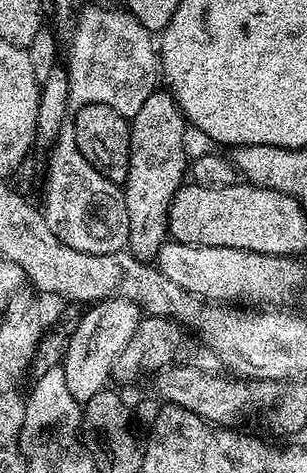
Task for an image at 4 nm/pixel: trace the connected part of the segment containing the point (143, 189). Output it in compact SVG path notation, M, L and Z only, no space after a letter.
M162 88L148 96L130 122L130 163L123 194L128 206L128 250L142 262L154 260L160 247L168 241L170 205L188 174L188 157L182 147L186 130L187 120L173 94Z

